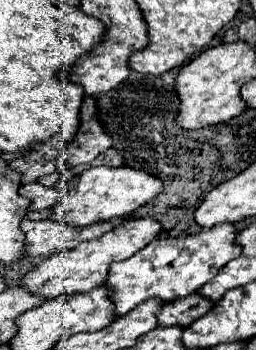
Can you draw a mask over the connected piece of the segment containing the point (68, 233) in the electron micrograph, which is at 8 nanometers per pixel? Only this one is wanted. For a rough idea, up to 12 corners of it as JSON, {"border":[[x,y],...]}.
{"border":[[44,219],[22,221],[24,255],[54,255],[112,229],[102,221],[80,229]]}

